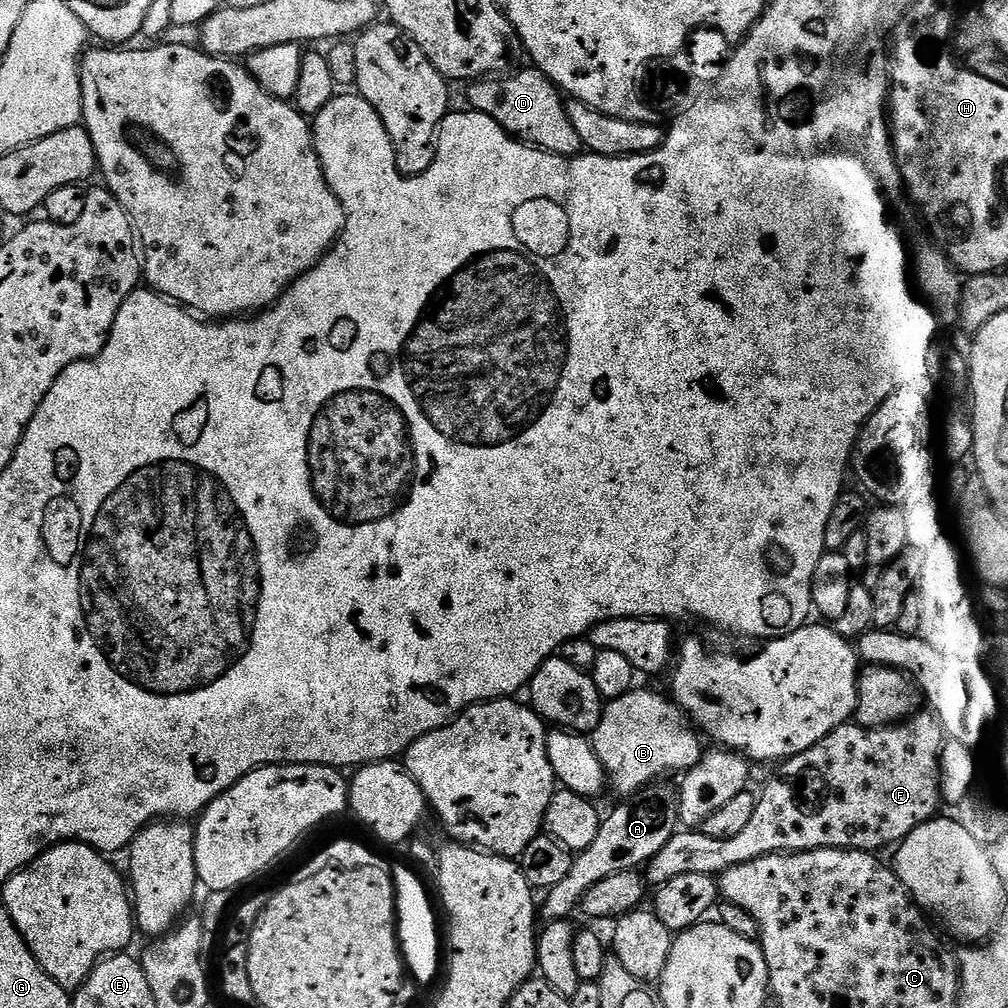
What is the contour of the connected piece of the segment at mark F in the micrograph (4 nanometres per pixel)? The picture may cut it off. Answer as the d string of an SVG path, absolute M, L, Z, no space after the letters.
M935 719L916 720L913 724L909 722L901 722L898 724L889 724L887 728L862 728L855 722L849 722L836 728L830 734L826 734L826 738L822 738L814 746L810 746L810 750L806 750L797 756L791 756L788 760L783 761L779 765L780 768L776 772L776 776L772 776L764 784L764 789L758 792L756 796L756 805L754 806L754 814L750 814L750 822L746 827L734 834L734 838L710 838L710 834L706 834L702 830L678 830L670 838L670 842L666 842L662 846L662 850L658 850L658 854L654 854L652 860L646 865L646 880L649 885L659 886L670 882L670 878L679 878L682 874L706 874L707 876L716 878L720 873L725 872L730 866L738 866L742 862L752 862L754 858L762 858L769 856L775 852L809 852L810 850L822 850L823 848L846 848L858 852L879 853L879 848L884 848L887 844L891 846L899 845L901 840L905 840L919 824L924 823L933 815L932 803L935 802L935 790L932 789L932 755L934 757L942 746L942 733L940 725Z

